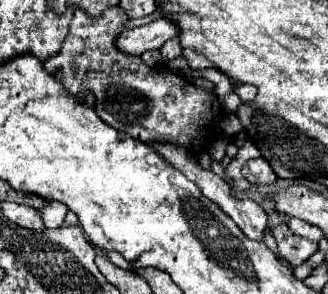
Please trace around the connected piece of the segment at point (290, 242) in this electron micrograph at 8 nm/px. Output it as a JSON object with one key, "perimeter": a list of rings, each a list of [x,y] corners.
{"perimeter":[[[279,224],[279,226],[271,228],[271,234],[273,234],[275,240],[277,240],[279,256],[281,256],[291,268],[303,264],[303,258],[309,258],[309,256],[311,256],[309,248],[303,248],[303,240],[305,240],[305,238],[293,234],[287,224]]]}

